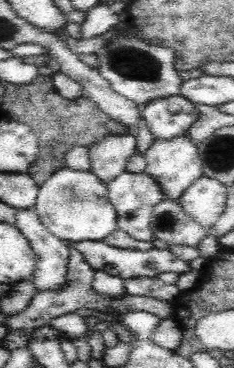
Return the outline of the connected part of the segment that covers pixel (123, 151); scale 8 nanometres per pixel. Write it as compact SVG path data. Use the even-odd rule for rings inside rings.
M133 135L105 136L88 149L91 172L104 186L126 171L127 162L137 150L137 137Z

